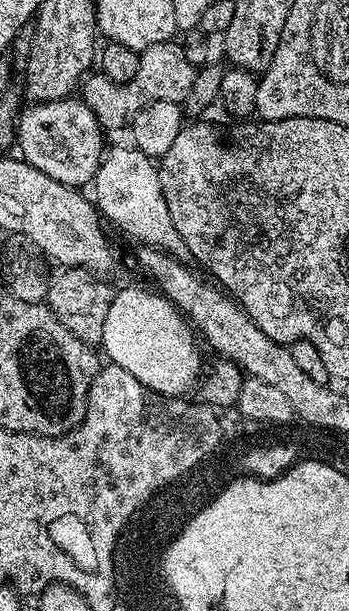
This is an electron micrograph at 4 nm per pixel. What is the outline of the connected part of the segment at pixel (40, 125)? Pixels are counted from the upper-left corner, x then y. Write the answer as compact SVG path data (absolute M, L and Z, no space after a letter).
M81 98L43 100L27 105L19 111L16 121L16 148L22 151L19 152L21 159L70 188L81 189L82 184L89 185L104 153L104 129L96 114Z

